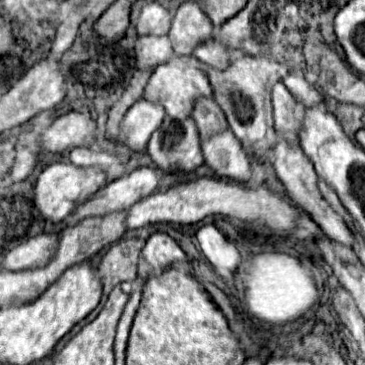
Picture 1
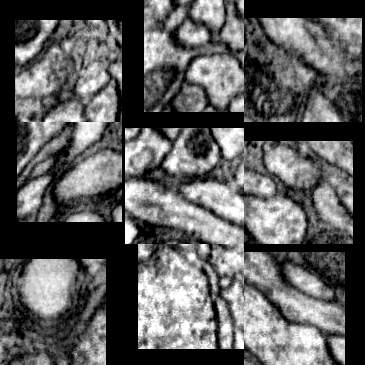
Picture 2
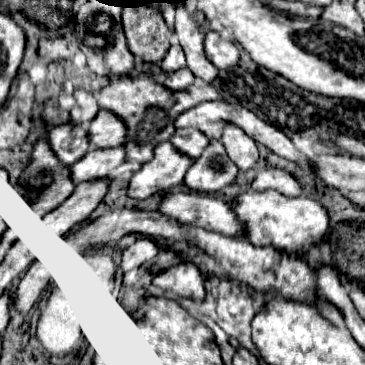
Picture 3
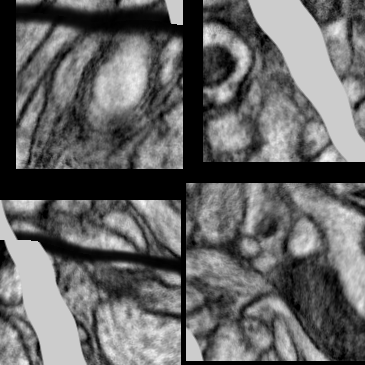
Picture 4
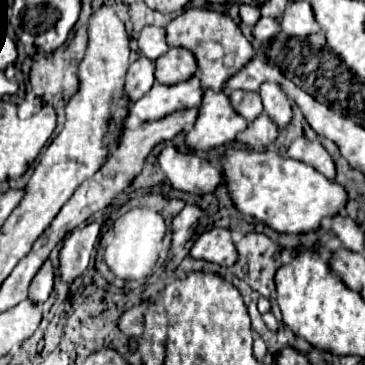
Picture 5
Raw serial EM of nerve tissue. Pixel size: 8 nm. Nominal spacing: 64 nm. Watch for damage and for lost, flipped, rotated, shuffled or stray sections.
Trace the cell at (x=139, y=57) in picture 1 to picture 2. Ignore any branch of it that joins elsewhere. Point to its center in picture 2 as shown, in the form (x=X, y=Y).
(x=238, y=36)

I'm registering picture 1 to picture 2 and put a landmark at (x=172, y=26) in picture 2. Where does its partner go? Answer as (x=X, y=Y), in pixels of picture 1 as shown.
(x=223, y=45)

